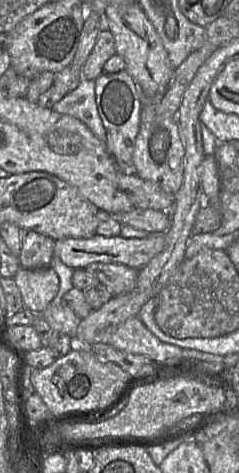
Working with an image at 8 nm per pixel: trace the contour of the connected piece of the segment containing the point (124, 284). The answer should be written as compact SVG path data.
M91 263L84 270L97 278L112 296L132 291L137 283L138 269L118 263Z

